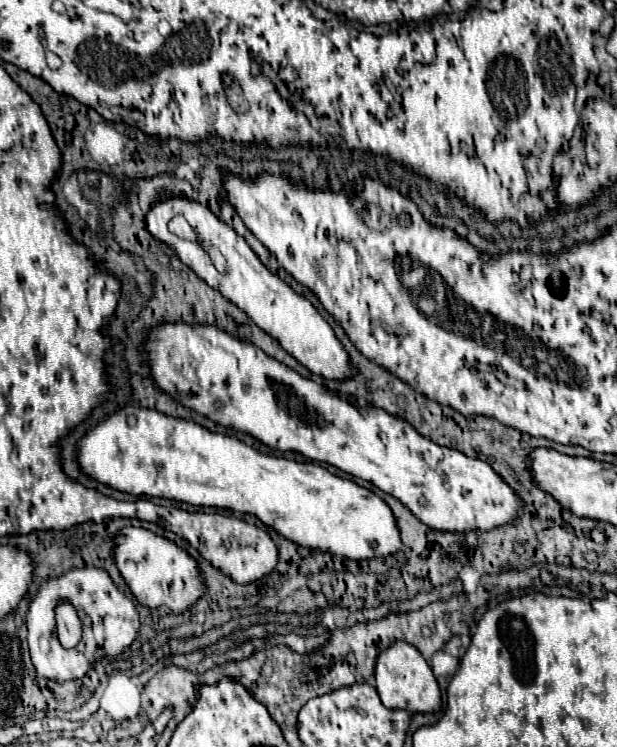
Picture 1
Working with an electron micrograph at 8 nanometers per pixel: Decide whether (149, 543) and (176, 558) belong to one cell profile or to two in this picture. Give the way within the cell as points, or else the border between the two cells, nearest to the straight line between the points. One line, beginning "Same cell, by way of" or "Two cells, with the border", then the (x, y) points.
Same cell, by way of (177, 555)

